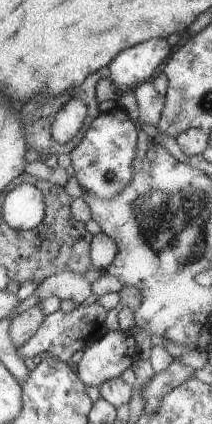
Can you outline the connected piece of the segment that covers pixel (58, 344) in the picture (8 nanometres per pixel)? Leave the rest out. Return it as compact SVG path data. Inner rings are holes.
M94 299L89 302L77 306L75 310L70 313L65 313L62 310L48 315L41 324L41 327L27 340L23 345L20 345L16 350L25 362L34 363L37 361L39 353L47 351L57 357L57 360L66 362L73 357L76 351L82 347L86 349L99 337L103 336L108 329L105 328L105 316L107 310Z

